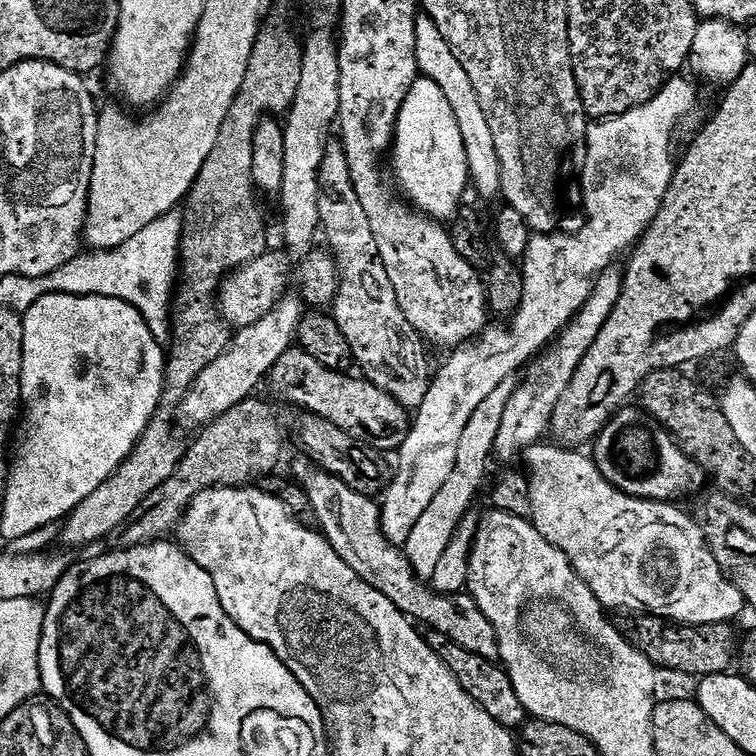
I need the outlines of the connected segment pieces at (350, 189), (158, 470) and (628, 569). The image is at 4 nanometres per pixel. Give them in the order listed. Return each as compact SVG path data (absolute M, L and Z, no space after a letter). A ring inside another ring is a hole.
M329 141L319 172L319 218L323 235L331 245L333 256L336 258L337 283L336 296L332 303L332 315L340 332L344 334L355 363L362 366L365 379L386 390L400 405L410 412L420 408L425 401L431 384L432 368L428 366L423 354L425 348L423 339L414 330L414 326L406 319L406 314L398 305L398 298L391 285L386 266L383 265L380 251L374 242L374 234L370 227L369 214L364 210L354 190L349 160L346 158L343 144L339 141Z
M157 414L152 417L148 424L148 429L142 434L142 438L136 444L136 449L118 466L118 470L86 502L82 502L75 510L68 513L63 521L64 540L72 548L80 548L83 544L92 544L95 540L100 540L103 536L111 537L117 528L128 521L130 514L142 506L142 502L162 482L166 482L176 473L176 468L180 465L180 460L186 451L185 441L180 441L178 437L172 436L174 424L171 419L163 420L163 415Z
M541 442L530 446L524 451L522 457L523 463L528 463L526 475L530 488L530 502L532 503L532 513L530 515L532 525L538 530L538 534L542 534L542 538L546 538L546 542L550 542L550 546L554 546L568 555L568 561L572 563L572 568L583 578L586 586L590 586L590 590L600 599L605 609L613 610L612 608L619 606L621 600L624 604L637 604L640 610L643 610L645 613L661 616L664 620L671 620L678 624L727 624L735 621L734 618L740 611L745 611L744 595L724 577L724 571L718 566L712 549L708 546L703 527L693 517L692 521L682 509L676 508L680 506L677 506L675 503L658 500L639 500L636 496L628 496L625 492L619 492L600 473L596 461L591 455L583 456L585 454L583 451L573 450L567 446L557 446L555 443L552 443L553 445L548 443Z

